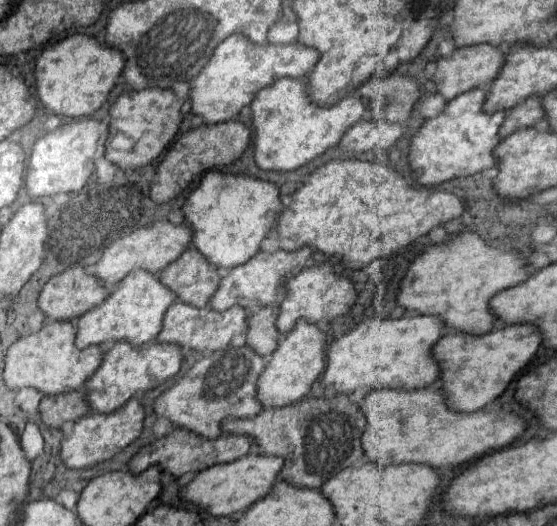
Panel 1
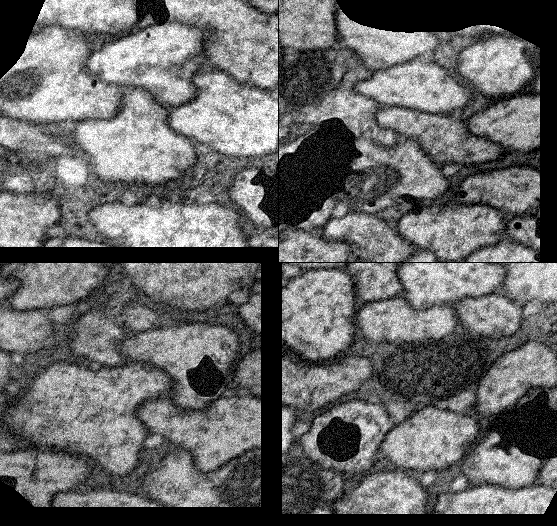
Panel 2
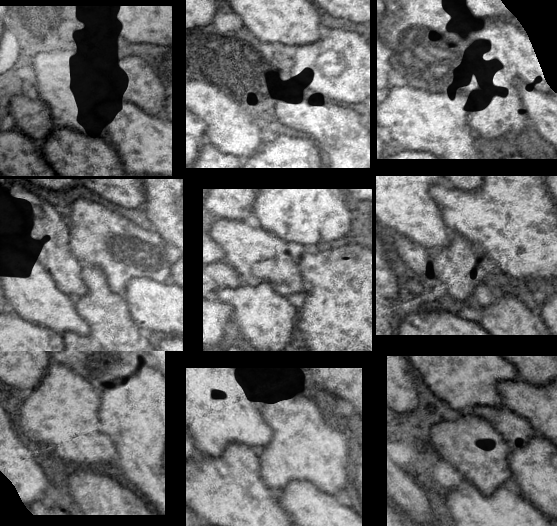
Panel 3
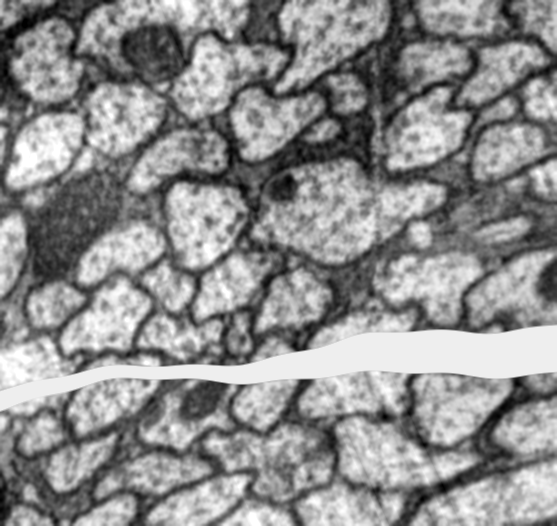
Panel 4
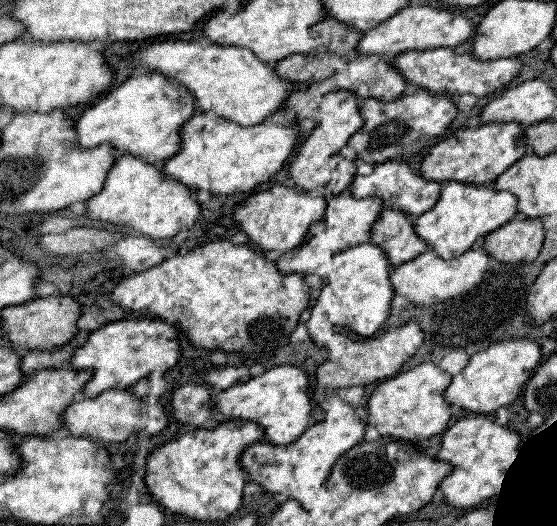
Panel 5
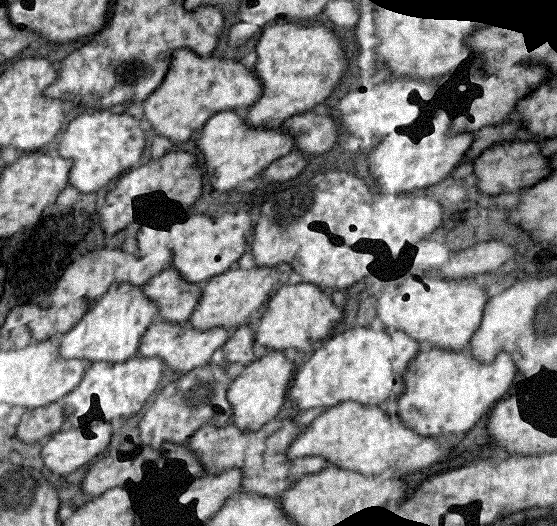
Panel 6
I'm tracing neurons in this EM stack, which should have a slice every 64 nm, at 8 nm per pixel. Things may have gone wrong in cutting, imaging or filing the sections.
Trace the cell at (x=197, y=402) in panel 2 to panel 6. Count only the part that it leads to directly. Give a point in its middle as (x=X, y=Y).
(x=233, y=154)

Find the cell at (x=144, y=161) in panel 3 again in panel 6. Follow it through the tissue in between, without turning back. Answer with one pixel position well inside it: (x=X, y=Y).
(x=112, y=331)

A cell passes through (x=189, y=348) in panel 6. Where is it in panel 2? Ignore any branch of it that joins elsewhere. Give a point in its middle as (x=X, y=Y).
(x=372, y=240)

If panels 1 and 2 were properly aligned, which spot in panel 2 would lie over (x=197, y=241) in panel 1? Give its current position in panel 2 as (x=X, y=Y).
(x=344, y=307)

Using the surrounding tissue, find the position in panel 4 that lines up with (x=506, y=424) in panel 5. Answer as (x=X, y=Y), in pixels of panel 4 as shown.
(x=18, y=107)

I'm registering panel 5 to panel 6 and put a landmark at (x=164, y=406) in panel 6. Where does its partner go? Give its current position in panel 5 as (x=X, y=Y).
(x=433, y=126)

